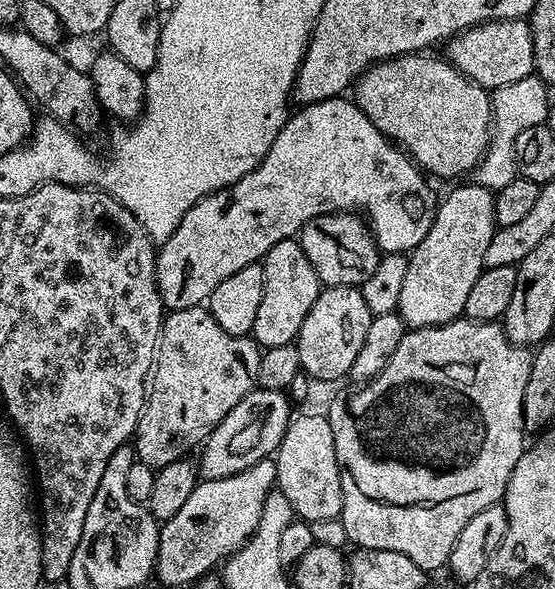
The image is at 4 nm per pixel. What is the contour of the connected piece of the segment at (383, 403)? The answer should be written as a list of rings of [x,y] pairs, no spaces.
[[[460,319],[444,325],[434,325],[424,329],[412,329],[404,332],[401,343],[397,343],[397,351],[387,357],[385,367],[380,373],[366,382],[360,393],[351,397],[351,402],[339,397],[328,409],[325,416],[329,419],[329,427],[333,427],[333,447],[337,447],[337,463],[343,474],[343,512],[341,520],[348,532],[352,546],[360,549],[379,548],[381,551],[400,552],[408,559],[413,559],[418,567],[433,571],[448,564],[457,537],[464,530],[469,519],[478,512],[485,511],[491,505],[502,502],[503,493],[507,490],[509,479],[513,475],[513,467],[521,459],[525,442],[523,428],[523,400],[525,399],[525,383],[529,383],[529,371],[533,353],[530,348],[515,345],[505,335],[502,324],[493,321],[468,321]]]

